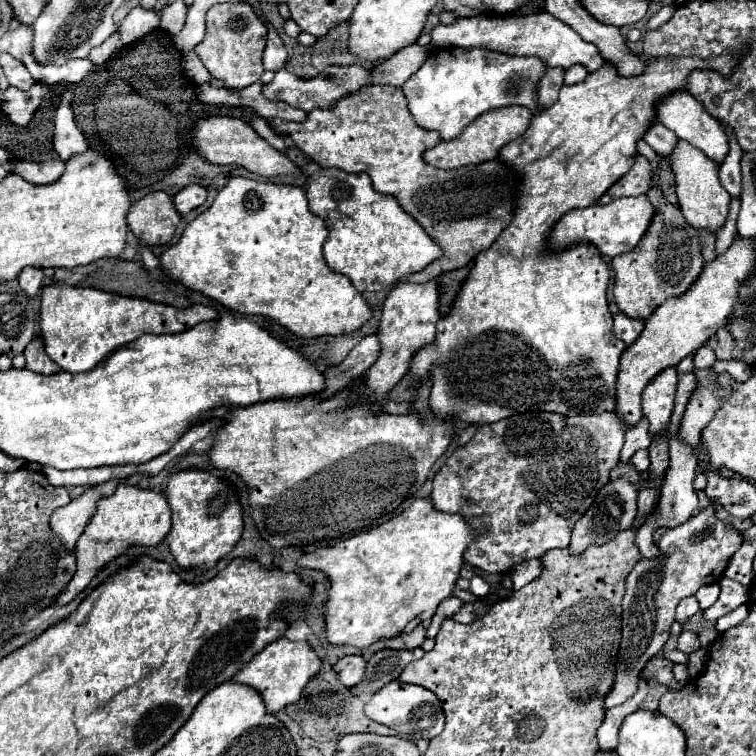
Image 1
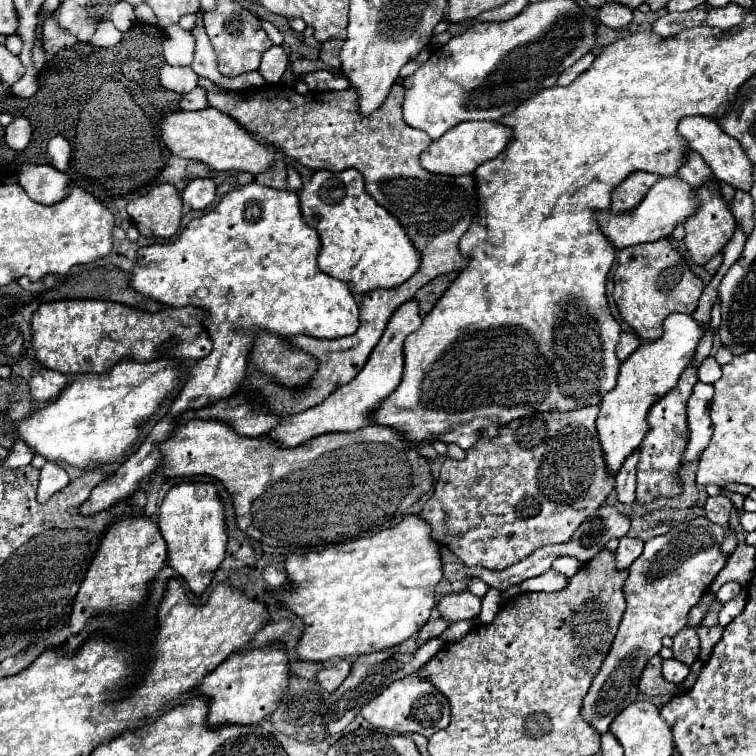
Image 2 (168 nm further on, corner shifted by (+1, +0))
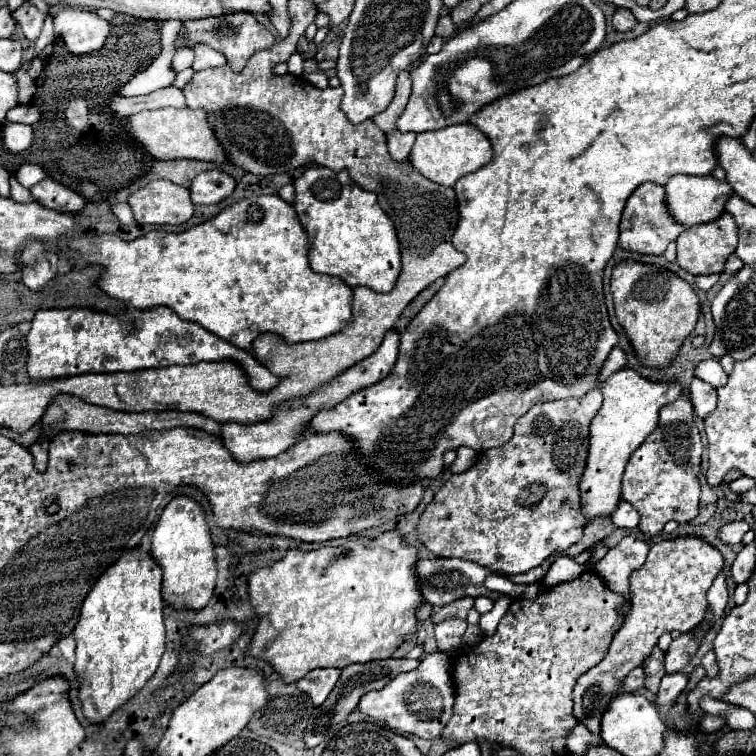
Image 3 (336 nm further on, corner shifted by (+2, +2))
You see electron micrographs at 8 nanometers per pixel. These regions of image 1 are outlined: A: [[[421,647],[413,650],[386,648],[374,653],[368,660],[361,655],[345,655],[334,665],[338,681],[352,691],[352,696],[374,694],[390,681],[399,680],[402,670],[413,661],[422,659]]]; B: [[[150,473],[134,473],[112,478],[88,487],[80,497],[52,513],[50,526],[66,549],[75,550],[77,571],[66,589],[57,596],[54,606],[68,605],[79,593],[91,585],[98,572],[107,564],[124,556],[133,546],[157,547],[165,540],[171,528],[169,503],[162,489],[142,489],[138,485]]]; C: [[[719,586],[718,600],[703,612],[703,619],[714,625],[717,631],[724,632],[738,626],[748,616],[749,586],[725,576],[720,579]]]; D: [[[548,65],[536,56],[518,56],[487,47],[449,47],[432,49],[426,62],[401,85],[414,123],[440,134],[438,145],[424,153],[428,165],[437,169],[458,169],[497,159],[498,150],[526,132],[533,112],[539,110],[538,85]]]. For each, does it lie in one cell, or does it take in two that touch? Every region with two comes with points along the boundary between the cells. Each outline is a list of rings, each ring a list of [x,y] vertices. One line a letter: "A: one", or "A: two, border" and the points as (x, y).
A: two, border (367, 660), (361, 680), (350, 688)
B: two, border (137, 486), (121, 483), (112, 494), (96, 503), (92, 517), (75, 543), (75, 549)
C: two, border (748, 604), (742, 604), (724, 614), (714, 625)
D: two, border (533, 111), (520, 105), (491, 108), (474, 118), (458, 134), (443, 140)

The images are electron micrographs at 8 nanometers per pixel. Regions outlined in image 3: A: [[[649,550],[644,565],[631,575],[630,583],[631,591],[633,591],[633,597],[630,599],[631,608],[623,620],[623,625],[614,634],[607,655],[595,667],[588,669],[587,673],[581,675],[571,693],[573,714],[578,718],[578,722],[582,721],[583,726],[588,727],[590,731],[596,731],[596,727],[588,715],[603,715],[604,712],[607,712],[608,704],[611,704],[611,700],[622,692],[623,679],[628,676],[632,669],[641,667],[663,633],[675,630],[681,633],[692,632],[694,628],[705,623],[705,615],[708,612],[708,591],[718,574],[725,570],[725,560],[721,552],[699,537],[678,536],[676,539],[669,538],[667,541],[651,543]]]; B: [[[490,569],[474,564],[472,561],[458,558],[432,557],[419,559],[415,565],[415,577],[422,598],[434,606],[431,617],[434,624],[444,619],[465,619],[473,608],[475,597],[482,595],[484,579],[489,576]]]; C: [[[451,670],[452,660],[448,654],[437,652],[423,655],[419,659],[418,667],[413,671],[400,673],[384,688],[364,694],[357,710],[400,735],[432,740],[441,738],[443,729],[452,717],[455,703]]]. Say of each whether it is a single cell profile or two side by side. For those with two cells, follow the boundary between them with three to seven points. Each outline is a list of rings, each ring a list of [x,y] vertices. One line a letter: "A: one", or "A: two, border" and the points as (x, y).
A: one
B: two, border (474, 598), (471, 596), (460, 597), (435, 610)
C: one

